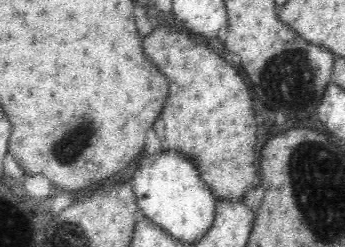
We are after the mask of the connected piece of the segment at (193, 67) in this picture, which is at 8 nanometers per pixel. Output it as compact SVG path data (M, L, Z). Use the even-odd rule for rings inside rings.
M157 27L143 43L145 55L149 55L149 59L153 59L153 63L157 63L157 67L161 67L169 79L169 99L161 117L154 123L161 148L181 151L196 167L216 200L241 203L247 197L247 192L261 183L255 168L257 119L251 109L253 101L247 83L237 69L227 65L207 47L205 38L187 35L169 27ZM231 157L239 157L239 167L245 171L235 175L235 163Z

